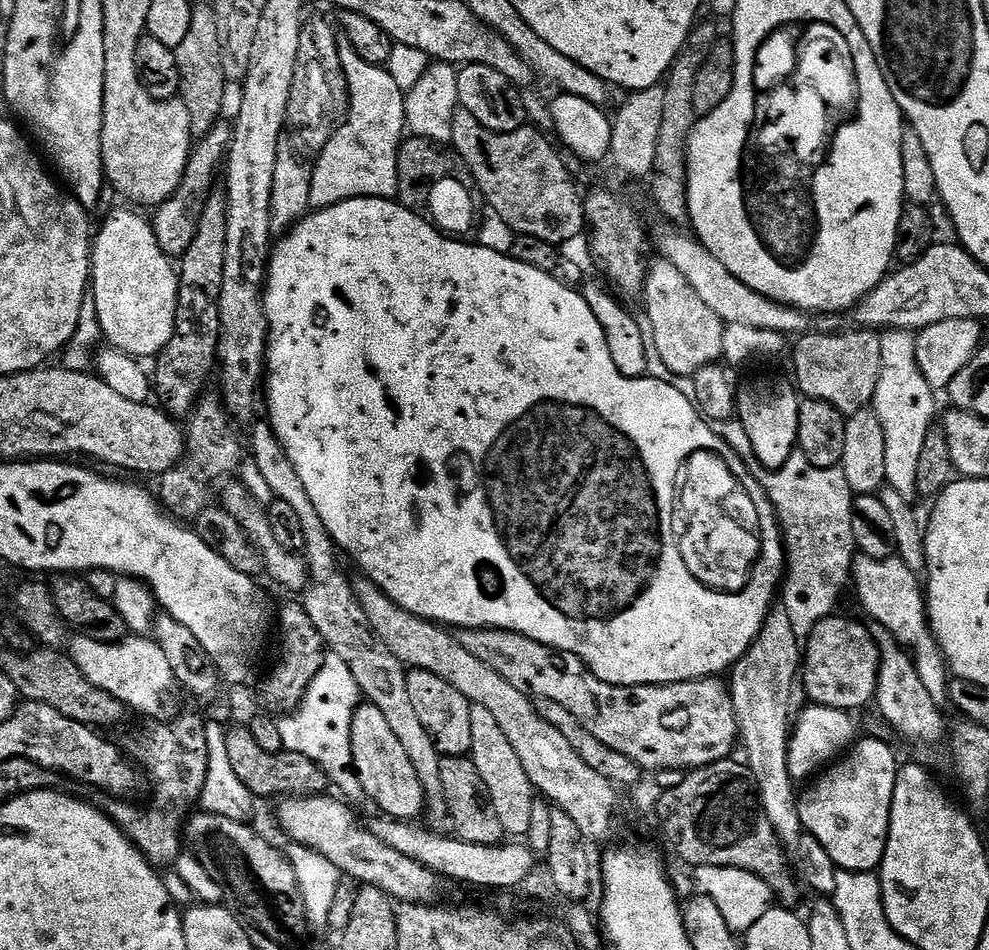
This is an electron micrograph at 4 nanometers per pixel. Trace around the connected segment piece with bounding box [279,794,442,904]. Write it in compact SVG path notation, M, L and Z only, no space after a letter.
M332 794L284 798L280 804L280 824L284 832L293 840L293 845L309 852L317 852L326 857L345 877L361 880L361 885L382 890L400 904L422 904L431 901L432 895L442 885L441 877L426 866L390 850L370 830L360 828L352 817L353 809L343 799Z

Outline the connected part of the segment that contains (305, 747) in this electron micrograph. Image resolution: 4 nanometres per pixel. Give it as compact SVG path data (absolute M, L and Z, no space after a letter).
M329 655L318 670L314 682L310 682L299 706L281 715L278 720L285 749L297 752L319 766L328 776L331 787L337 788L335 791L352 806L365 799L362 782L357 778L356 768L352 764L352 719L360 704L360 692L362 696L362 684L360 688L356 675L342 658Z

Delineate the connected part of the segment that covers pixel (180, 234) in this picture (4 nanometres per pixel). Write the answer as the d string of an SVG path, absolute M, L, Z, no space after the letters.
M221 122L213 126L210 131L195 141L188 165L184 171L182 182L178 190L166 202L162 202L155 209L156 216L151 217L152 228L161 237L160 251L169 258L181 258L194 242L198 234L202 212L206 209L207 199L218 188L216 179L221 179L222 169L228 159L228 148L232 144L233 125Z

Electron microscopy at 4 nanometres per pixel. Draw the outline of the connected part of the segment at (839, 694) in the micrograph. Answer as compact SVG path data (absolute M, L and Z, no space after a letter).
M840 614L827 616L814 630L802 648L802 684L804 692L812 704L820 704L824 708L840 708L844 712L852 712L856 708L864 708L876 699L876 683L880 669L880 651L871 631L867 632L856 620L843 620Z

